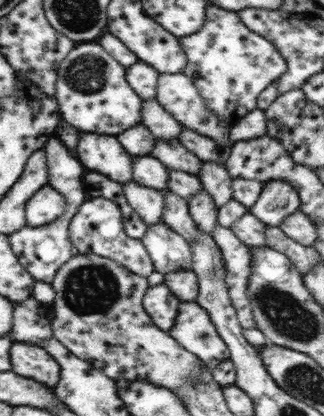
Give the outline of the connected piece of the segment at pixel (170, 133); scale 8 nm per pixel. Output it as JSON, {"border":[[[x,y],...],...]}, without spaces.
{"border":[[[156,99],[143,100],[142,125],[159,141],[175,141],[183,127],[163,109]]]}

